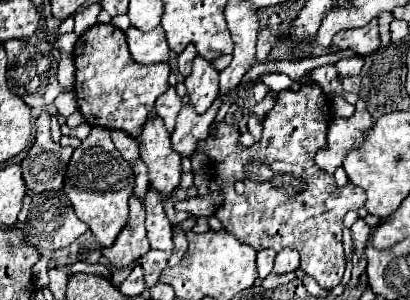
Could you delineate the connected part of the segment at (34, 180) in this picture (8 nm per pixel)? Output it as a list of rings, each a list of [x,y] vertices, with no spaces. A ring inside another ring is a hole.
[[[42,112],[36,122],[36,138],[22,160],[22,176],[30,194],[60,190],[74,148],[64,148],[50,138],[50,114]]]

